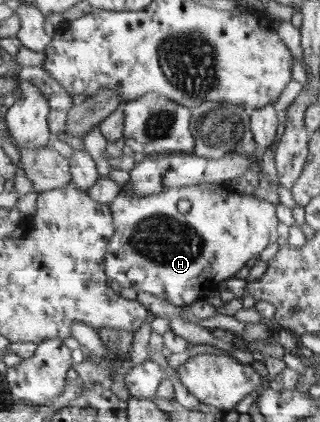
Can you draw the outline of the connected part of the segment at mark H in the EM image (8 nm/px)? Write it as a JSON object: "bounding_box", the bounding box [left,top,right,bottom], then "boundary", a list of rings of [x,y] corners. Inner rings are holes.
{"bounding_box":[105,179,279,306],"boundary":[[[130,179],[121,191],[117,194],[116,202],[110,206],[112,211],[112,218],[115,228],[114,236],[111,242],[108,244],[107,254],[105,256],[105,268],[109,278],[114,279],[122,288],[132,288],[136,292],[148,292],[163,300],[168,301],[175,306],[187,306],[187,304],[194,303],[201,298],[204,298],[209,292],[215,291],[224,280],[235,276],[243,266],[250,266],[255,258],[259,258],[261,252],[265,248],[269,248],[269,244],[277,242],[279,238],[279,232],[277,232],[277,212],[275,212],[275,204],[268,202],[267,200],[260,200],[254,198],[253,195],[245,195],[241,193],[235,193],[229,191],[222,185],[217,190],[209,190],[202,188],[201,184],[195,184],[195,186],[185,186],[185,188],[170,188],[164,190],[159,194],[149,194],[149,196],[137,196],[135,190],[133,190],[133,182]],[[186,200],[191,203],[190,210],[183,214],[179,210],[179,202]]]}

